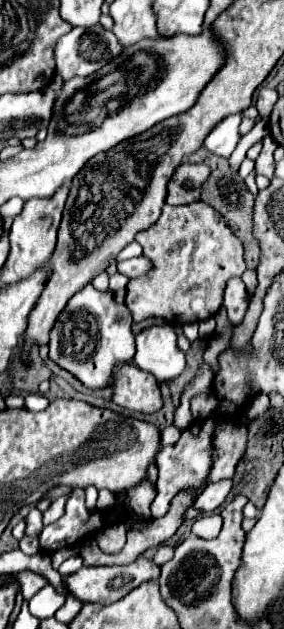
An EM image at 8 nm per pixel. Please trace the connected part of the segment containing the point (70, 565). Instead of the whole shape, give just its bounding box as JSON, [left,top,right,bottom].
[59,555,83,577]

